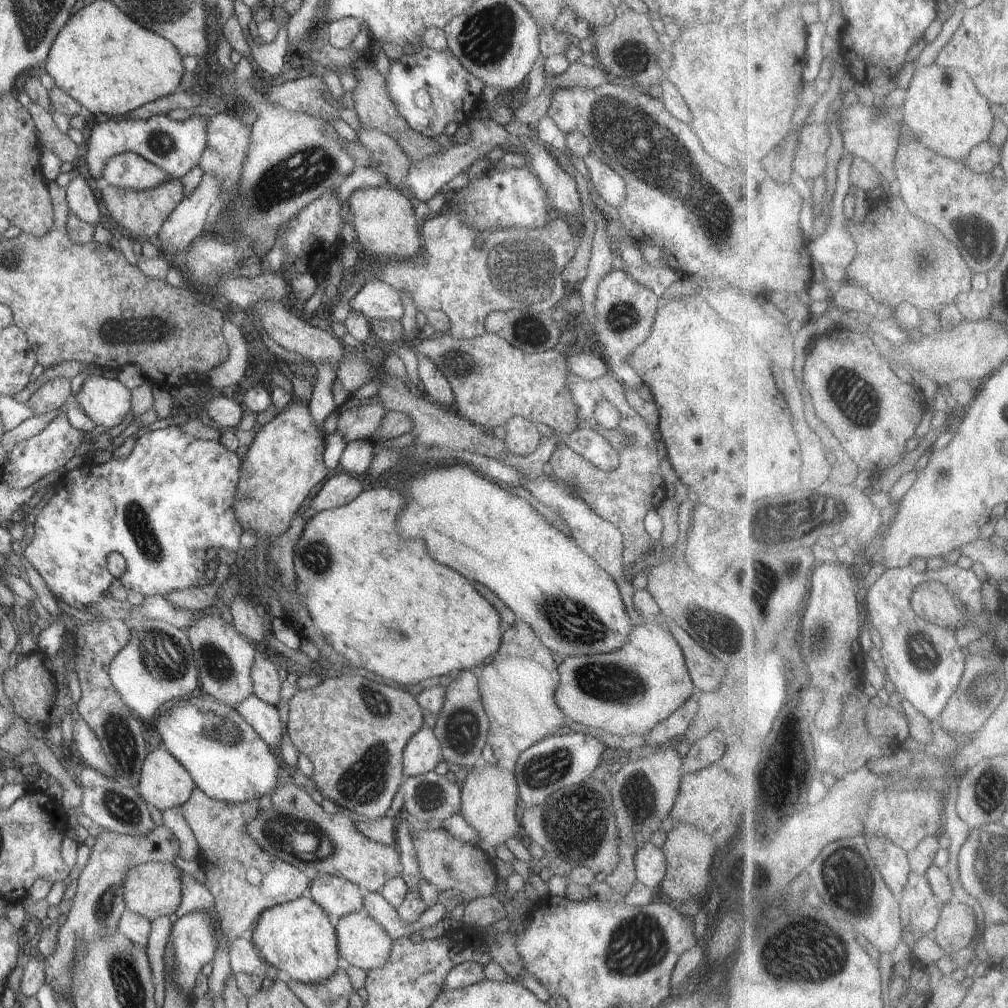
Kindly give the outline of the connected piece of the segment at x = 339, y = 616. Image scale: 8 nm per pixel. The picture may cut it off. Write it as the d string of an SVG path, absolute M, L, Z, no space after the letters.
M388 487L372 488L370 490L363 490L356 498L352 499L352 502L344 506L317 513L310 522L305 524L304 530L300 535L300 540L295 542L293 565L297 585L302 588L300 590L300 597L303 600L303 606L333 650L341 657L353 663L354 667L360 666L360 668L366 668L366 670L374 672L374 674L378 674L378 676L382 676L386 680L402 684L402 686L412 686L412 684L418 684L422 680L426 680L426 678L442 677L446 680L455 672L459 673L475 666L480 668L498 650L502 640L503 625L498 611L472 588L472 584L464 576L460 576L458 572L454 572L454 570L450 570L446 566L440 566L438 562L434 562L428 556L426 546L424 546L422 540L412 540L412 538L406 540L406 538L396 534L394 520L396 520L396 514L404 508L406 498L407 496L405 497L398 489Z

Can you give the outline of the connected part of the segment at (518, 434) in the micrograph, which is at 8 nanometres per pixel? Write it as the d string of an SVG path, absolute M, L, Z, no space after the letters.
M522 416L512 417L505 426L504 438L507 450L512 455L526 457L538 450L541 434L536 423L525 420Z

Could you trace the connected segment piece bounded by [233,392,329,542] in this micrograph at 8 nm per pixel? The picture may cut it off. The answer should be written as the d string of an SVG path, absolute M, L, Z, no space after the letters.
M292 392L292 400L256 433L246 454L242 456L240 480L233 502L233 509L240 526L244 530L255 530L258 538L268 534L270 542L288 530L292 519L301 513L302 502L308 498L310 490L318 482L324 482L324 478L328 476L329 470L323 463L324 447L325 435L312 416L309 403L302 401Z

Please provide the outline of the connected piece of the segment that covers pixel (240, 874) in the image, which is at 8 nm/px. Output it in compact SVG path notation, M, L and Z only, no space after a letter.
M196 787L191 797L180 806L198 841L201 852L198 862L205 876L203 883L214 897L214 908L219 915L223 934L211 964L213 971L208 977L208 995L213 1002L215 998L223 996L229 978L236 974L231 967L229 955L231 942L247 936L250 926L268 907L304 897L304 890L308 890L313 876L310 871L304 872L288 861L272 856L245 831L245 827L261 812L257 806L259 800L227 803L206 796Z

